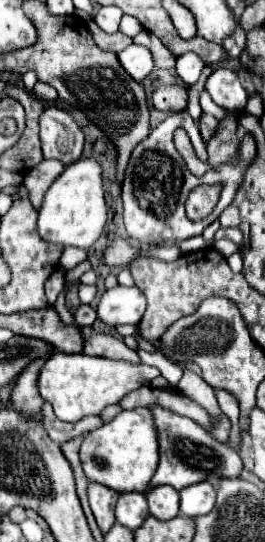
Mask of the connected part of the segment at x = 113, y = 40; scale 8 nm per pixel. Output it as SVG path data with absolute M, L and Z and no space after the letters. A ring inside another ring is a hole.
M94 20L87 23L87 28L94 38L94 42L102 48L102 50L110 50L110 52L120 52L124 50L126 46L130 46L134 40L122 32L116 32L116 34L104 34L104 30L96 24Z

